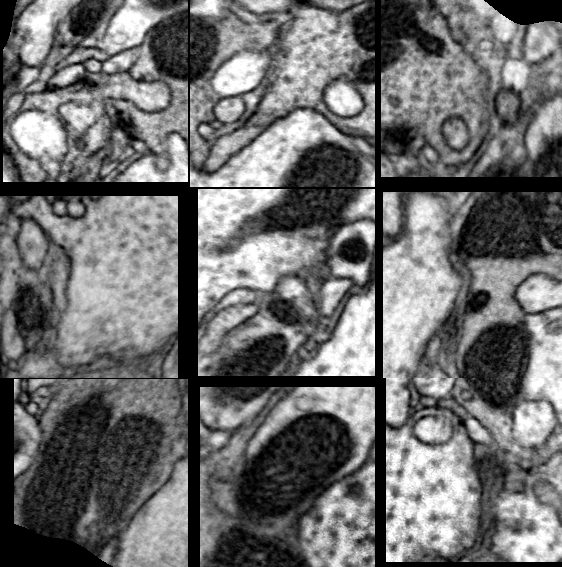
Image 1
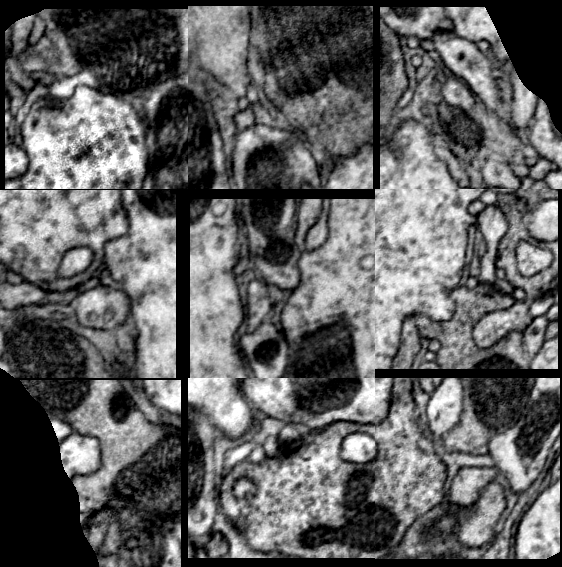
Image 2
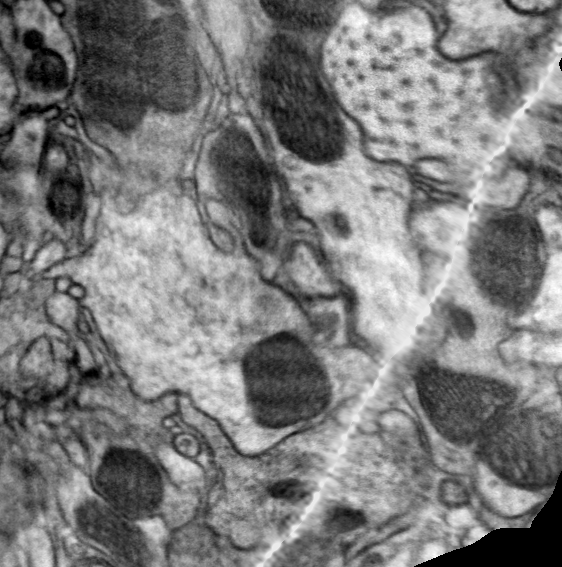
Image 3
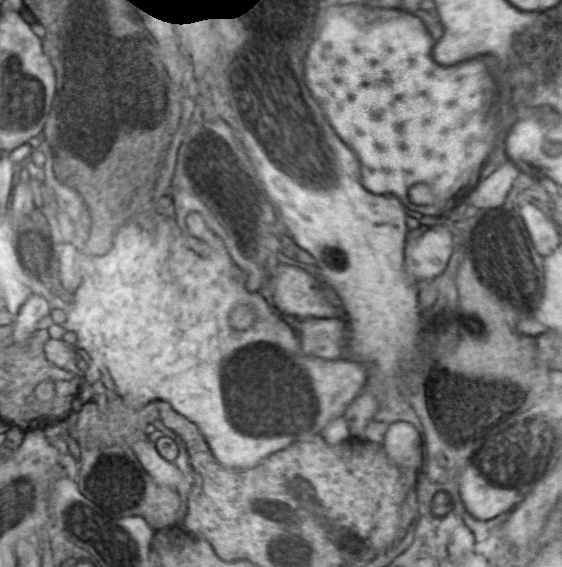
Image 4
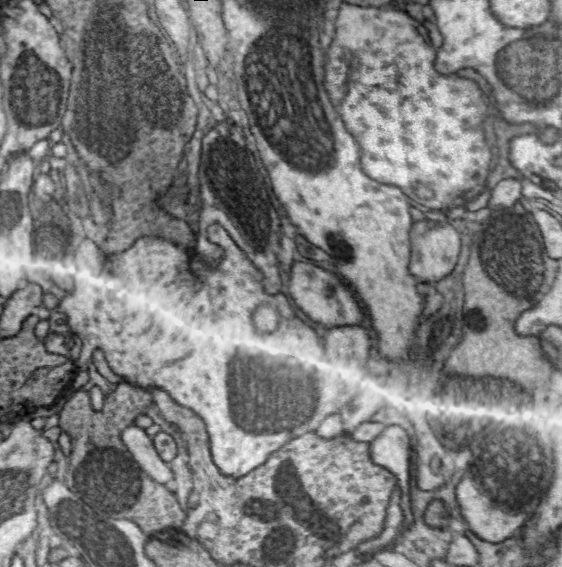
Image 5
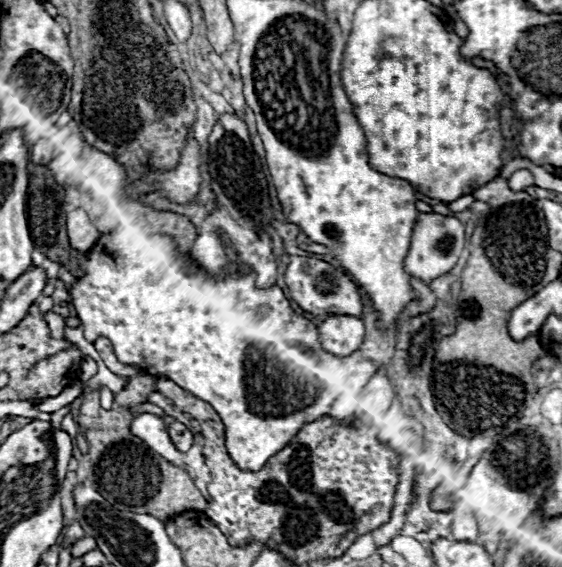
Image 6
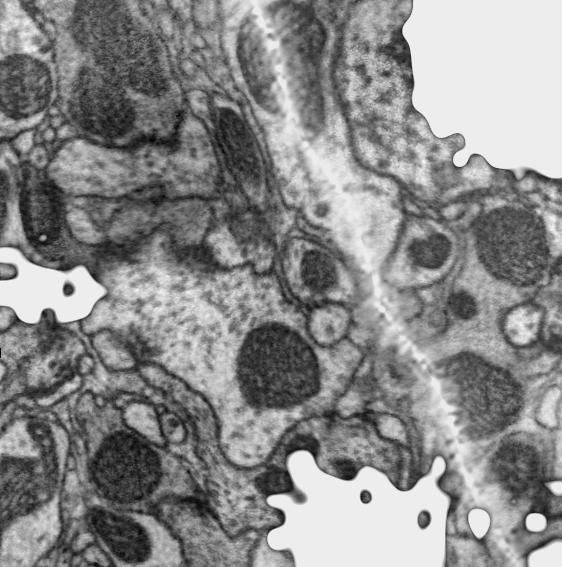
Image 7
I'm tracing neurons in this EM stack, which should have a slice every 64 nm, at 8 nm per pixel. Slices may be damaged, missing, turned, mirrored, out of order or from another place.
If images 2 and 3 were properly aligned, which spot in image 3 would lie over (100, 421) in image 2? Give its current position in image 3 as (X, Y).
(488, 332)

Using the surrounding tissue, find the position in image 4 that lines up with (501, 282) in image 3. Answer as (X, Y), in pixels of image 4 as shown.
(506, 288)

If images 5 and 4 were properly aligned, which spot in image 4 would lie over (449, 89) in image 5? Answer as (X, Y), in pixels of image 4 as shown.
(450, 79)

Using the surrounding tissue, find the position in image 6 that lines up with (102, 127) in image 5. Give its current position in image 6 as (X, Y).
(108, 117)

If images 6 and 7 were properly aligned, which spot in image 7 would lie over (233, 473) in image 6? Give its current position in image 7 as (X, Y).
(232, 466)

